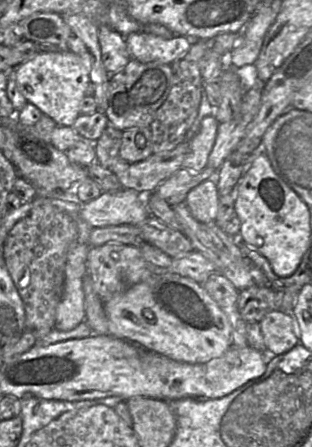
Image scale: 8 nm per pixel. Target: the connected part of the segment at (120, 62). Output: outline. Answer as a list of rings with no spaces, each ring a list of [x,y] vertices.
[[[100,26],[98,34],[103,65],[109,74],[115,73],[132,59],[125,36],[110,26]]]

